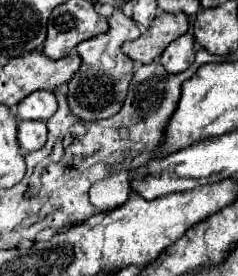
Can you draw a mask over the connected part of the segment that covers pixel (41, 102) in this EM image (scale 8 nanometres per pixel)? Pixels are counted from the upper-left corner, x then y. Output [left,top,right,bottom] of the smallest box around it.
[18,92,56,120]

